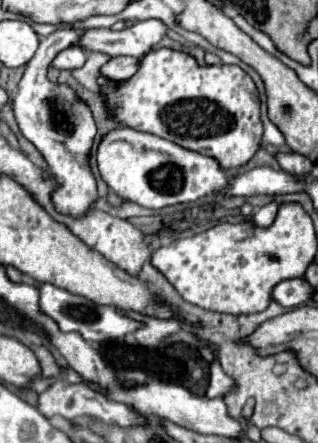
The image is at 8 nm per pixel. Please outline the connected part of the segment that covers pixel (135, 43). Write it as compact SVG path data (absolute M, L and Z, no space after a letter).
M148 18L124 30L112 30L112 28L88 30L82 34L78 46L102 52L106 56L130 54L130 56L142 58L146 52L158 46L158 42L166 36L166 32L168 32L168 26L162 20Z

